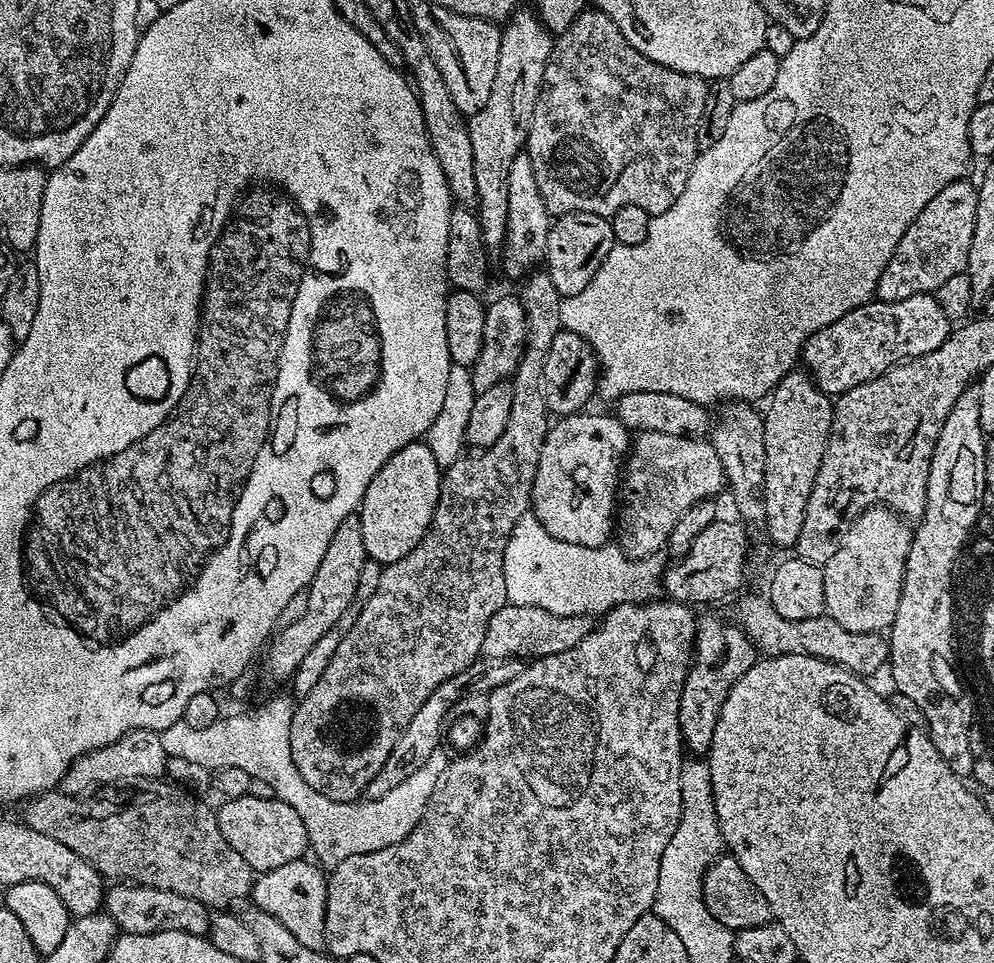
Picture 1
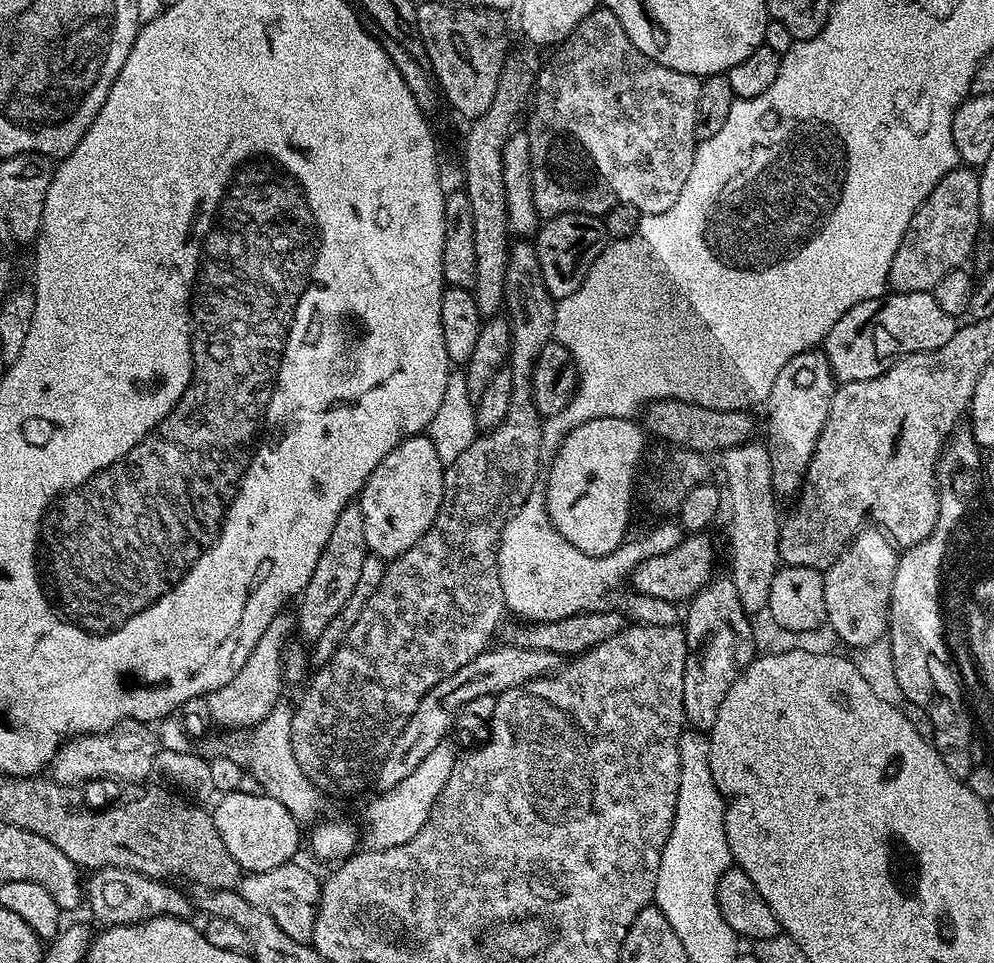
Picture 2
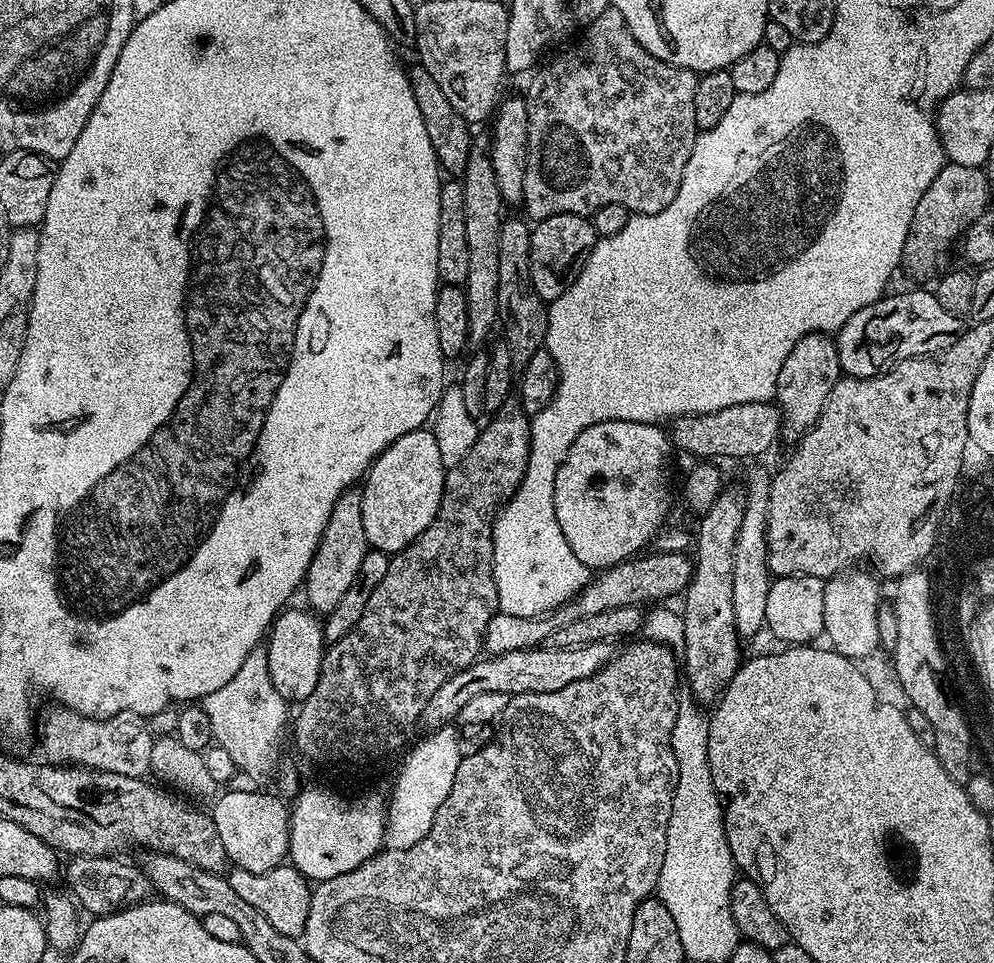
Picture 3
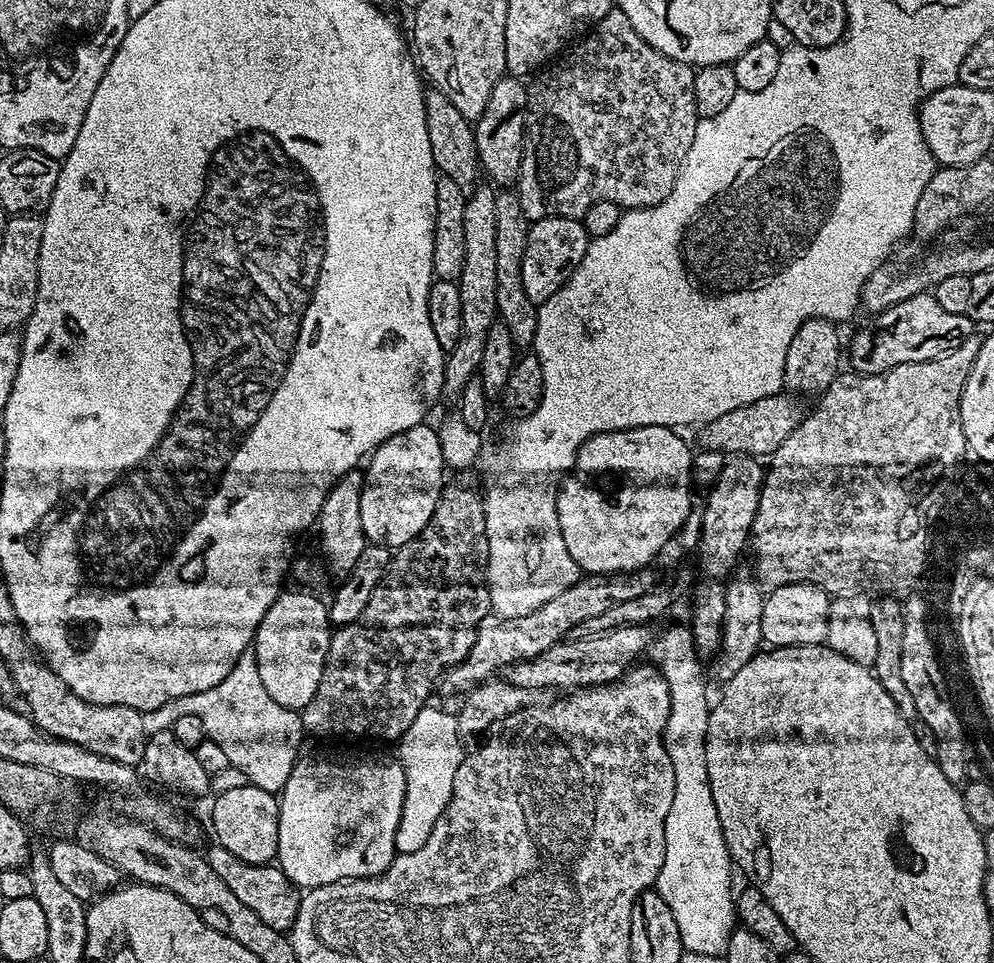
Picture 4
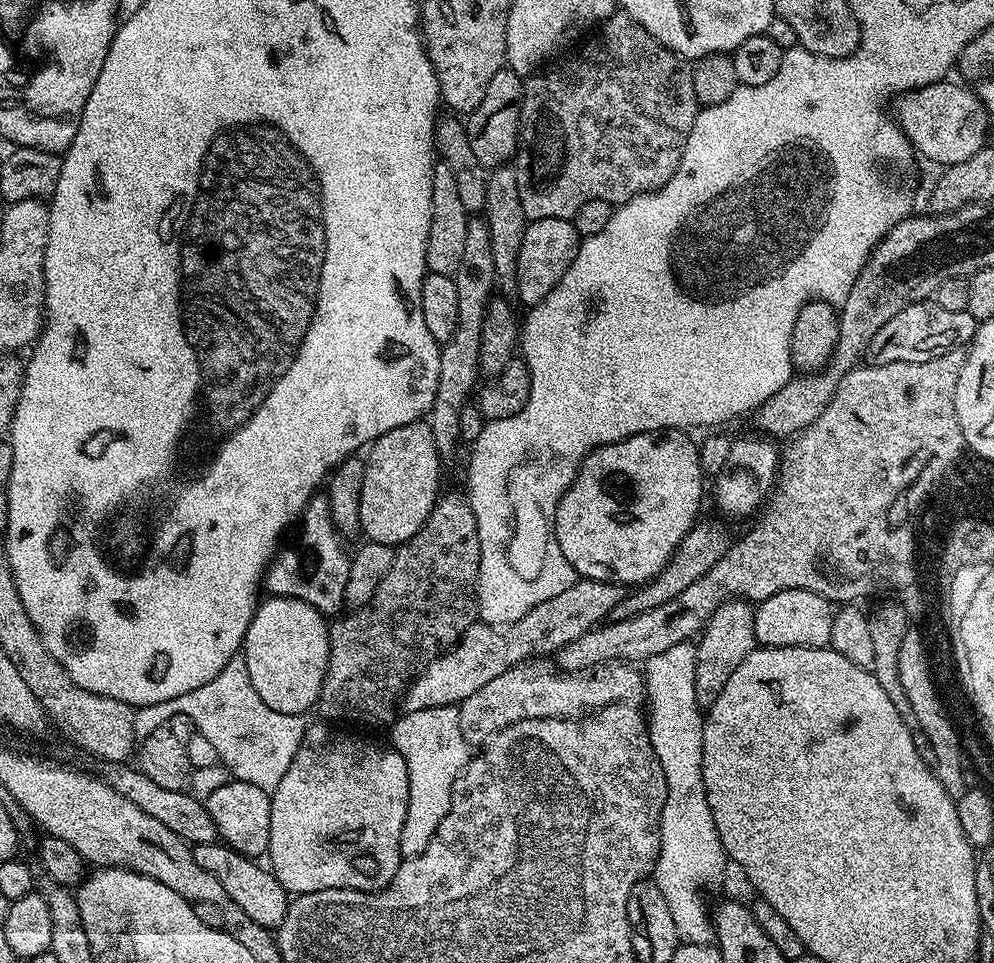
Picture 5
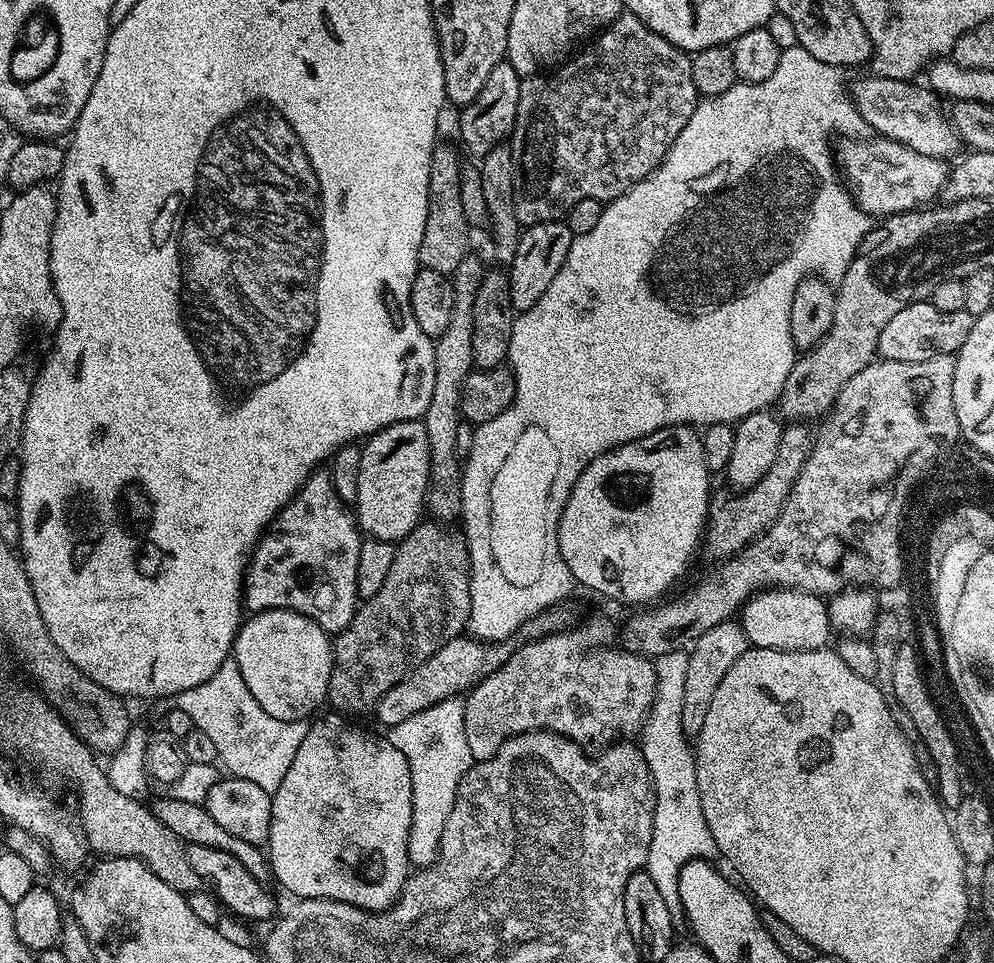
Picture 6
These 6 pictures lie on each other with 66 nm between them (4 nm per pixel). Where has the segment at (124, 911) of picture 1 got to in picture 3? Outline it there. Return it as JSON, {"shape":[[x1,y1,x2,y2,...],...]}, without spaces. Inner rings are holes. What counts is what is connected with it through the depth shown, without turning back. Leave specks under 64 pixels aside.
{"shape":[[115,855,110,856,73,856,62,868,62,880,68,883,67,891,70,893,72,900,83,911,89,912,89,917,108,916,112,912,121,908,127,908,134,904,143,904,145,900,153,895,154,889,152,883,146,878,143,867,127,864,124,860,116,860]]}

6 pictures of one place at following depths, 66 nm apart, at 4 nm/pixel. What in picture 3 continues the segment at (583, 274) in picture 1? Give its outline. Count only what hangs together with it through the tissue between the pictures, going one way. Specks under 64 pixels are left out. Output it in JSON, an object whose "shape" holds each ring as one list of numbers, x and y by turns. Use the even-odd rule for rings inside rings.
{"shape":[[554,214,531,225,530,282,540,300,551,302,566,294,574,278,578,278,586,258,590,258,597,239,596,231,588,216]]}

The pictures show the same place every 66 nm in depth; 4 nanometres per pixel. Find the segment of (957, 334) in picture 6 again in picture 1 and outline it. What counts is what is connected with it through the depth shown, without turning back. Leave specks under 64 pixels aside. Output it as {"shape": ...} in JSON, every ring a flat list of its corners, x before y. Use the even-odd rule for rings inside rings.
{"shape":[[914,294,898,302,873,298,868,303,850,310,850,314,842,314,838,322,830,322,830,326,822,326,822,330,810,334,810,338,804,343,802,364,815,384,828,397,835,398,854,386,862,386,862,382,878,378,886,370,911,360,913,356,930,354,930,350,938,350,938,346,942,346,942,342,946,342,946,338,952,333,953,327,953,321,948,320,946,314,942,314,942,306,938,306,935,295]]}

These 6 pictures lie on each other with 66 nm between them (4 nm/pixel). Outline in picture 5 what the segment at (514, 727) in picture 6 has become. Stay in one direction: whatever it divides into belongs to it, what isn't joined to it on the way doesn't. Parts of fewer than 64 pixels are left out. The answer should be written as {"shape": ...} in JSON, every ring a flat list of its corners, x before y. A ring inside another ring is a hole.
{"shape":[[536,662,514,666,506,670,506,674,498,674,498,678,486,682,482,690,474,690,470,698,459,704,462,738,466,738,469,749,483,749,492,737,514,722,530,718,574,720,585,714,595,714,608,704,635,701,635,696,645,691,641,669,628,662,613,662,595,669,591,674,561,672,551,663,546,663,541,668]]}

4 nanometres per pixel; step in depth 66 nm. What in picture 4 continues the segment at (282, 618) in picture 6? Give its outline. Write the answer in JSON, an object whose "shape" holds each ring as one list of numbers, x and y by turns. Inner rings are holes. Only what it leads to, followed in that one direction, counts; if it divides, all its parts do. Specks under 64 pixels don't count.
{"shape":[[281,591,280,596,266,610,266,618,256,631,254,649,262,686,278,705,286,709,303,710,314,698,318,682,322,682,322,670,326,666,326,654,332,641,333,625,328,622,328,606,322,599,311,596,311,591]]}

